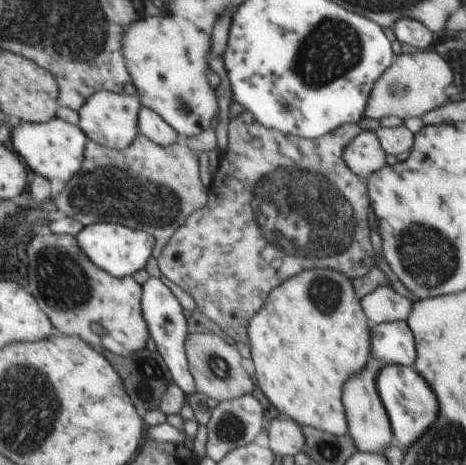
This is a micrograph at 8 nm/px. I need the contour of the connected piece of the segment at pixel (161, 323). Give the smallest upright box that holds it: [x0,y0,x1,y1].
[141,276,196,393]

